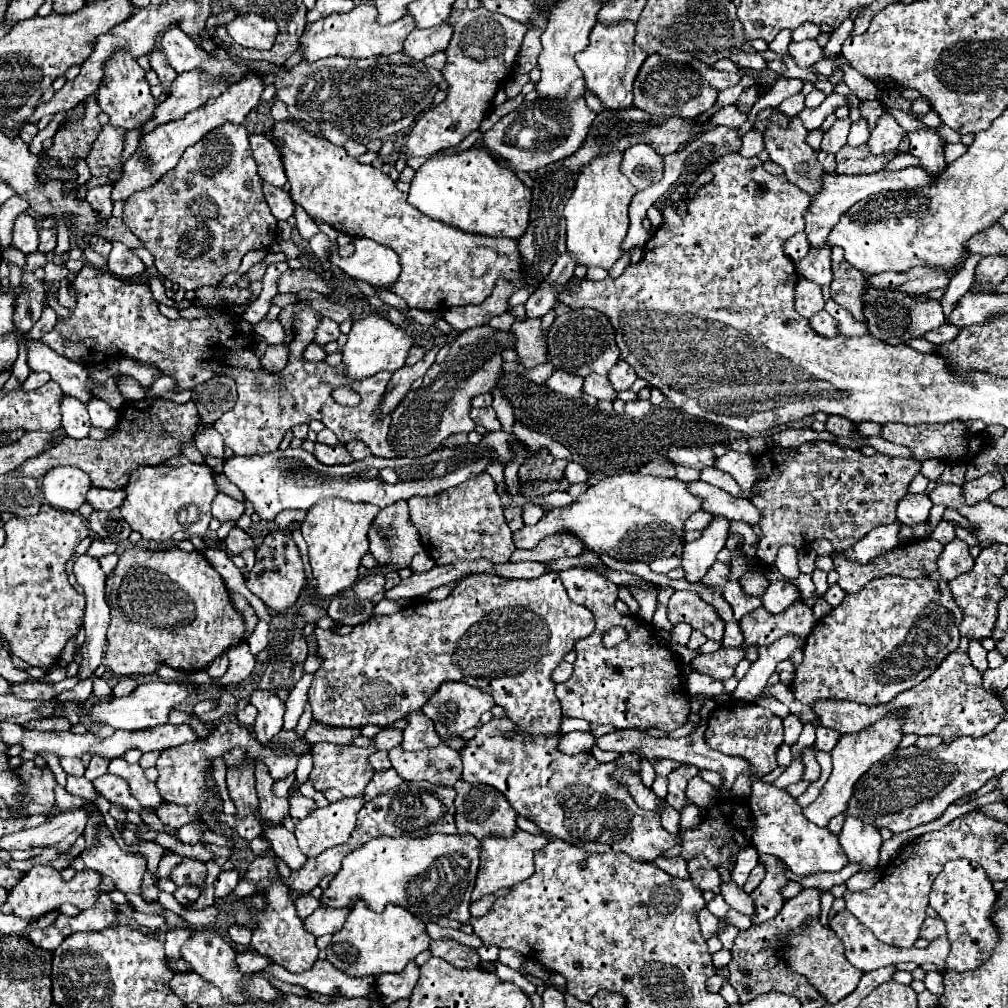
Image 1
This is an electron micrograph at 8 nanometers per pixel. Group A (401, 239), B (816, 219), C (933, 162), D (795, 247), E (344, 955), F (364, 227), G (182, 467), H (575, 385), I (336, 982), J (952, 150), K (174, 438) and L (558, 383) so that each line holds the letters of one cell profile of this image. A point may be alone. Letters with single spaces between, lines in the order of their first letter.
A F
B
C
D
E
G
H L
I
J
K

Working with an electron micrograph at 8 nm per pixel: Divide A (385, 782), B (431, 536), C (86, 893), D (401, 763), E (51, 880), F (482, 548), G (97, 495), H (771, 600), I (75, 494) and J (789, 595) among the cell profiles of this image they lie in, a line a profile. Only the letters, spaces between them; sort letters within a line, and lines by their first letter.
A
B F
C E
D
G
H J
I

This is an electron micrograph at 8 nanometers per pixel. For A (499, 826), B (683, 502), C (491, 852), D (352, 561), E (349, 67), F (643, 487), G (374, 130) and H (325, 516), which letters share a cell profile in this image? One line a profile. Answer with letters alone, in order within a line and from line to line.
A
B F
C
D H
E G

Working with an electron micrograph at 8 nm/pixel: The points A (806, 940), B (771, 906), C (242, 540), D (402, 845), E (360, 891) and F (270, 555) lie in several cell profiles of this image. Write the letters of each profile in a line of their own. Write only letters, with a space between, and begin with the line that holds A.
A
B
C
D E
F

